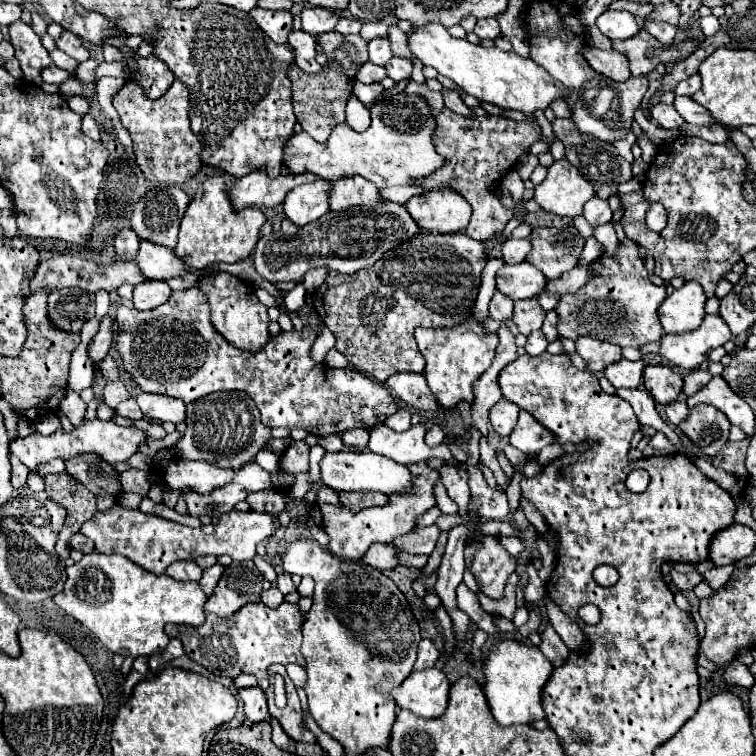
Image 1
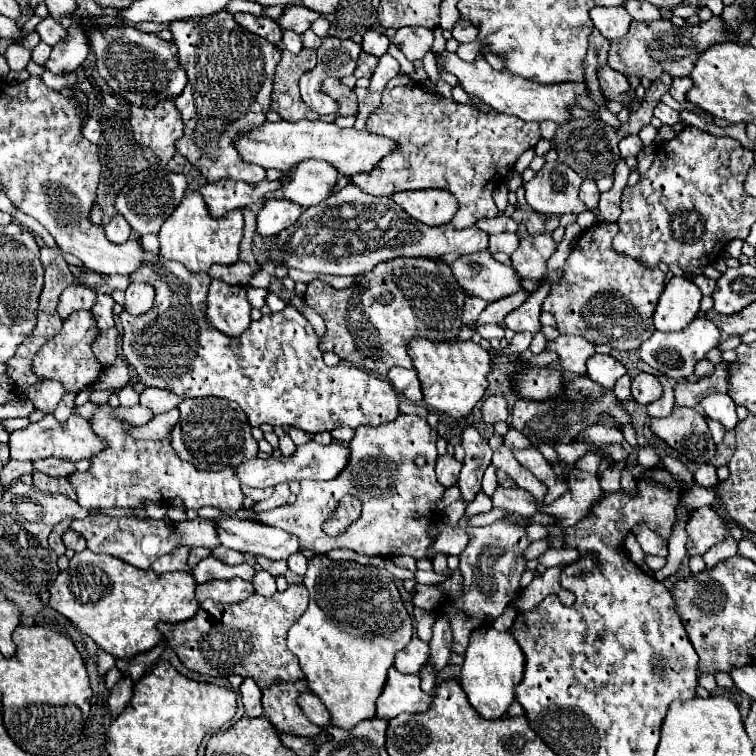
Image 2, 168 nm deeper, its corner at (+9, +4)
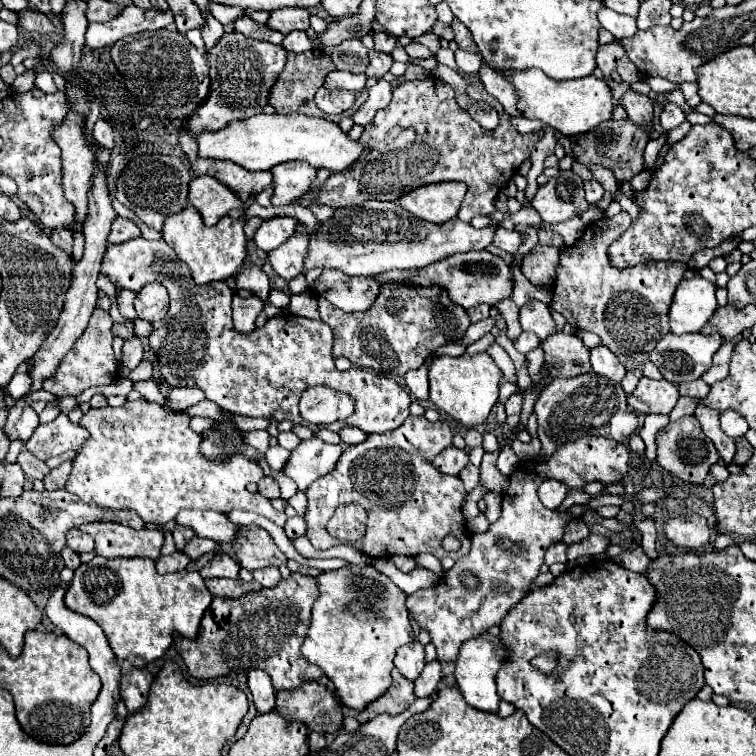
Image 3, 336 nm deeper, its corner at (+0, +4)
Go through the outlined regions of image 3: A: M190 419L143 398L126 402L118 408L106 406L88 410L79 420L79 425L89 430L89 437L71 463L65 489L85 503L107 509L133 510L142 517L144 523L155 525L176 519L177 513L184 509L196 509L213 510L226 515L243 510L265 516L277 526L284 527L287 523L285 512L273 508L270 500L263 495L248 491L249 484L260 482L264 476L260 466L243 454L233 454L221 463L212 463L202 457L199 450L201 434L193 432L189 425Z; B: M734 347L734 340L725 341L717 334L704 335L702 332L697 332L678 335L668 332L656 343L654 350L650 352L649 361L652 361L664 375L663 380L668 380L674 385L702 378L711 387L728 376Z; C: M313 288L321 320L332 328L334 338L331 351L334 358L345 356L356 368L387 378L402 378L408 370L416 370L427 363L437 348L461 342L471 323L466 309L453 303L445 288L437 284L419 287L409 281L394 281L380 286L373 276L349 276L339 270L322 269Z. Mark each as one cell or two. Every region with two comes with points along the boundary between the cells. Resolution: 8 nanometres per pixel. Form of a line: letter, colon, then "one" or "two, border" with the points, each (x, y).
A: one
B: two, border (724, 340), (714, 352), (710, 366), (701, 377)
C: two, border (381, 286), (371, 305), (357, 312), (346, 312), (336, 307), (324, 297), (317, 297)

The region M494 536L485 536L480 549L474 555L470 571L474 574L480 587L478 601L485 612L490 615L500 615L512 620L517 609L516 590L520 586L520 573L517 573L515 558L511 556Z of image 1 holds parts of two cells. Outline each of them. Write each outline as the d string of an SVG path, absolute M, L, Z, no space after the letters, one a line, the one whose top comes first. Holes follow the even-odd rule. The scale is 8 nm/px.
M485 536L470 567L481 593L492 599L504 596L508 577L516 571L515 558L498 542L494 536Z
M514 571L510 574L505 584L505 594L500 599L492 599L483 593L478 593L478 601L485 612L490 615L500 615L508 620L512 620L513 614L517 609L516 590L520 586L520 573Z

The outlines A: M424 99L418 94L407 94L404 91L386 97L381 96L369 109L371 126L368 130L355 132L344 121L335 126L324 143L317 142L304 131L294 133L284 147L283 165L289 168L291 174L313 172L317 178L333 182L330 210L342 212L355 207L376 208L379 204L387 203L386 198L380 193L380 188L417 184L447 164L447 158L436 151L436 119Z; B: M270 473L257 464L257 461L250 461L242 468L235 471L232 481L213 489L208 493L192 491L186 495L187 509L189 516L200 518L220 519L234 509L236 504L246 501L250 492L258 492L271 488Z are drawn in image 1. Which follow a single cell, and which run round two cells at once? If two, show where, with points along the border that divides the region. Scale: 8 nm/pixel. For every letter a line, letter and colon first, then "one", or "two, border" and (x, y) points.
A: two, border (333, 183), (337, 179), (356, 174), (372, 181), (379, 188)
B: one

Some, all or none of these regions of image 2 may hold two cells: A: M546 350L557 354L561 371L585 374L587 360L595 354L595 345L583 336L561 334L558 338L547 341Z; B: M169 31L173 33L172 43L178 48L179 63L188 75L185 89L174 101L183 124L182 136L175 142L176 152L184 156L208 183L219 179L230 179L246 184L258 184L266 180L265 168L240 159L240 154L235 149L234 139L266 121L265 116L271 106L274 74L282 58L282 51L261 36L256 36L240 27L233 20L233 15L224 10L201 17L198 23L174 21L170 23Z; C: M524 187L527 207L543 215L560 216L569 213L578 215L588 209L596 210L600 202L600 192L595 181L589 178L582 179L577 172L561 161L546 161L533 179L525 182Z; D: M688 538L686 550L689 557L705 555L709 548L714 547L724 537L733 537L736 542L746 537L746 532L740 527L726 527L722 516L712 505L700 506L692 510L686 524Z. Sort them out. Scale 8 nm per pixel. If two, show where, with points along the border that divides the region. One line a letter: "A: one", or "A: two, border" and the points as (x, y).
A: one
B: one
C: two, border (583, 179), (577, 196), (587, 209)
D: one

